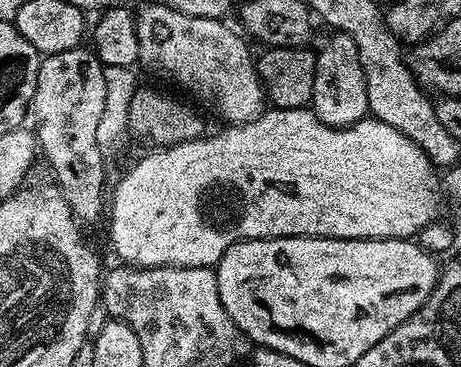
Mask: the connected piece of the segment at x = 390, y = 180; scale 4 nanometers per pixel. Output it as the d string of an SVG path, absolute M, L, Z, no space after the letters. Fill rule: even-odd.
M269 107L256 120L251 120L245 124L233 124L224 126L221 132L205 134L199 136L197 140L187 140L181 144L173 144L171 148L163 150L152 150L149 156L144 156L124 177L120 180L120 185L116 188L116 193L112 196L112 204L110 200L110 210L112 206L112 221L108 224L108 236L112 239L112 248L116 251L117 261L123 262L125 265L133 268L161 268L162 266L178 266L179 268L212 268L219 264L222 254L226 254L226 250L230 246L234 246L239 240L269 240L272 236L325 236L326 238L334 238L335 240L407 240L415 237L427 224L437 223L438 216L436 211L440 208L440 196L442 192L442 184L438 179L437 165L433 164L432 159L425 154L414 142L410 142L410 138L406 138L406 134L402 134L402 130L394 130L394 126L386 126L386 122L375 118L365 118L356 124L351 124L345 128L332 128L326 122L322 122L316 117L316 113L311 107L306 108L278 108Z

